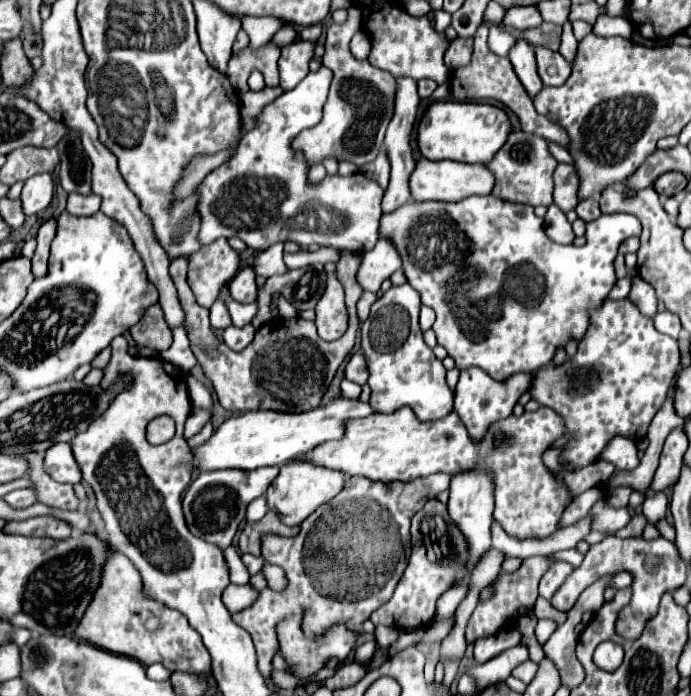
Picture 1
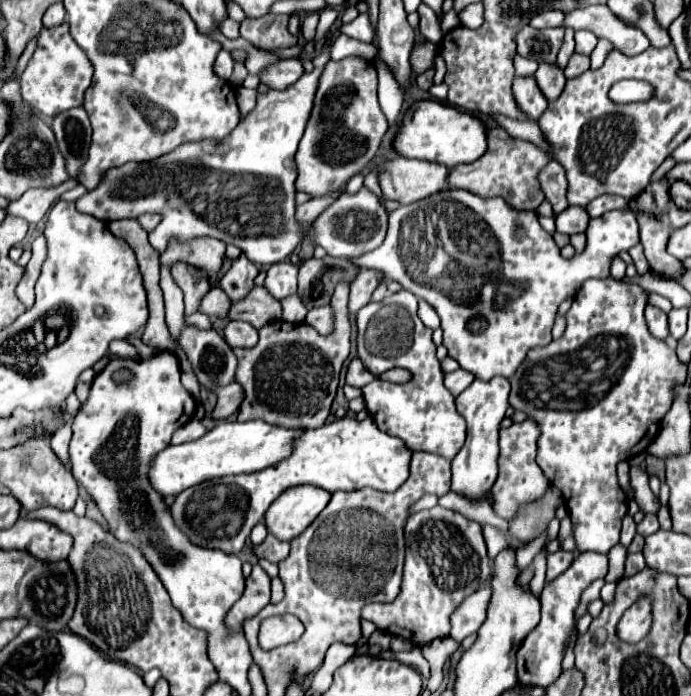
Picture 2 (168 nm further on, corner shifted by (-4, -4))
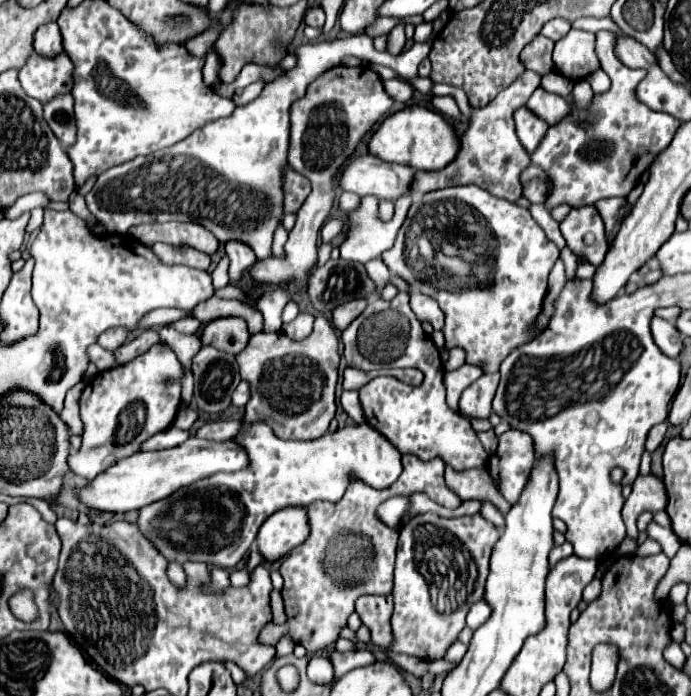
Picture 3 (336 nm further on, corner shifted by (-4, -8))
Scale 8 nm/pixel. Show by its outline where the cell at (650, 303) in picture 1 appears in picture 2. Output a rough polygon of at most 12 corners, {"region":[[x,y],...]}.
{"region":[[647,305],[645,319],[655,337],[667,339],[667,315]]}

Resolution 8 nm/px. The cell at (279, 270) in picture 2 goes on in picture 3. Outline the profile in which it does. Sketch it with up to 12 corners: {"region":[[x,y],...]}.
{"region":[[269,287],[257,309],[263,313],[263,331],[281,331],[281,311],[289,291]]}

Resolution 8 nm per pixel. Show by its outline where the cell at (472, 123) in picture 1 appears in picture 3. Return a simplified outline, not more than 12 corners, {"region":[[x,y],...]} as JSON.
{"region":[[411,105],[385,117],[371,155],[423,171],[455,159],[443,115]]}

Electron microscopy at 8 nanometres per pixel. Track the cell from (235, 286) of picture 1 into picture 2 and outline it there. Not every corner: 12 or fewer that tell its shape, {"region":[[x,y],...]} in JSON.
{"region":[[245,255],[219,283],[233,301],[255,287],[257,267]]}

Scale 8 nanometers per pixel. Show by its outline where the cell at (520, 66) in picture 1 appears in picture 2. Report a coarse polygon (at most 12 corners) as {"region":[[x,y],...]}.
{"region":[[533,75],[515,77],[513,95],[519,109],[537,121],[547,99]]}

